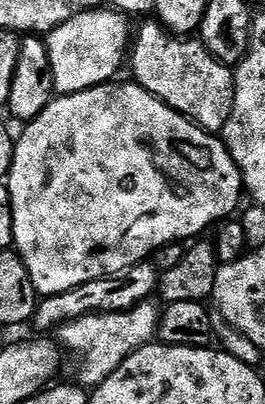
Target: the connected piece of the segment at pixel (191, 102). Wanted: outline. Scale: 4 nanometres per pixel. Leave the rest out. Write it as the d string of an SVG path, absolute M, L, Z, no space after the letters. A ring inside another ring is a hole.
M151 23L142 25L137 32L135 29L130 44L131 79L204 131L223 133L234 106L236 78L233 69L214 58L199 39L173 36L163 24Z

